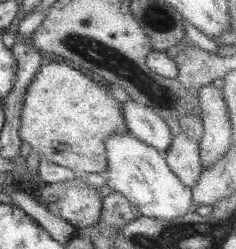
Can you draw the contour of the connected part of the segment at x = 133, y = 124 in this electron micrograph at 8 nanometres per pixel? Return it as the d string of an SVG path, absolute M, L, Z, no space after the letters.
M136 101L123 103L123 117L128 132L146 145L158 151L166 152L173 140L172 131L165 120L154 110Z

